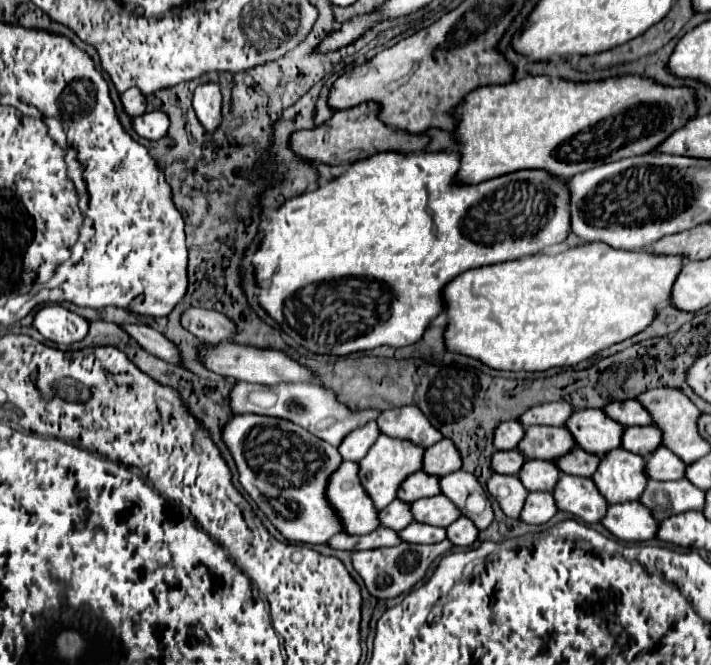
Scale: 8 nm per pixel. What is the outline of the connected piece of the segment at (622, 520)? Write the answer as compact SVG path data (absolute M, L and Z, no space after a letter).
M638 501L608 505L608 511L600 523L614 537L630 543L654 539L658 531L658 521Z

